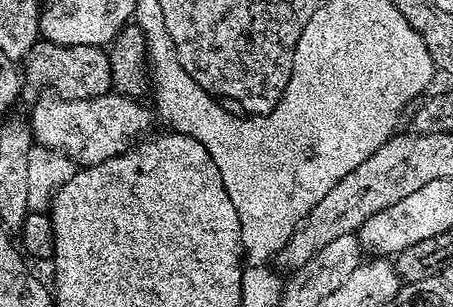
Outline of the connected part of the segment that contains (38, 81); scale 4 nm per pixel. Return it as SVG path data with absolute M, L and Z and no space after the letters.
M38 39L21 61L21 72L28 85L50 90L66 100L97 98L112 91L111 57L97 46L67 46Z

